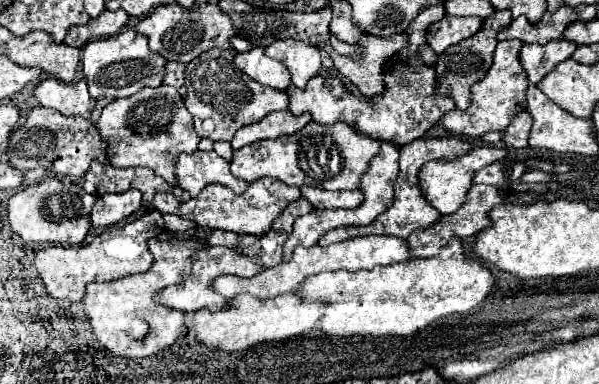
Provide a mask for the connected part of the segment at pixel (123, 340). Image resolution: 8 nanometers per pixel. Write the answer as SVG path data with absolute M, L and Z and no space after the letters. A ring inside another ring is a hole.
M194 226L185 233L174 234L164 231L147 241L149 251L154 258L148 272L132 274L132 276L124 276L124 278L110 280L110 282L100 282L100 284L92 282L92 284L86 286L86 296L82 300L86 318L92 326L92 332L96 336L96 340L100 344L104 344L104 348L112 356L114 354L120 354L124 358L154 356L154 354L168 348L170 344L174 344L180 338L180 334L184 330L182 314L178 310L168 310L168 308L156 304L154 294L160 292L164 286L184 282L184 278L190 274L190 268L192 268L190 256L196 252L196 248L208 246L208 232L210 232L210 228L200 228L200 226ZM134 318L144 320L148 324L148 334L142 340L134 340L126 330L130 320L134 320Z

